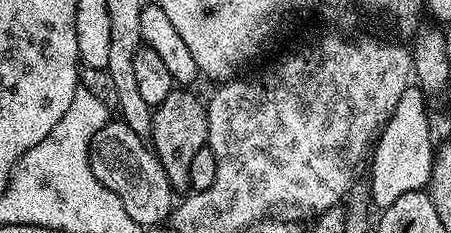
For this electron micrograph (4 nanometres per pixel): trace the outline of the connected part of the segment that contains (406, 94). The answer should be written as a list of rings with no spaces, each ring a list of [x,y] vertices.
[[[409,85],[402,93],[394,113],[388,118],[388,124],[380,130],[380,134],[370,151],[370,163],[372,159],[372,183],[370,182],[370,199],[377,208],[383,209],[394,205],[402,193],[411,191],[423,191],[427,188],[428,180],[432,178],[432,161],[434,158],[434,146],[430,141],[428,128],[428,114],[424,109],[426,96],[419,87]]]

